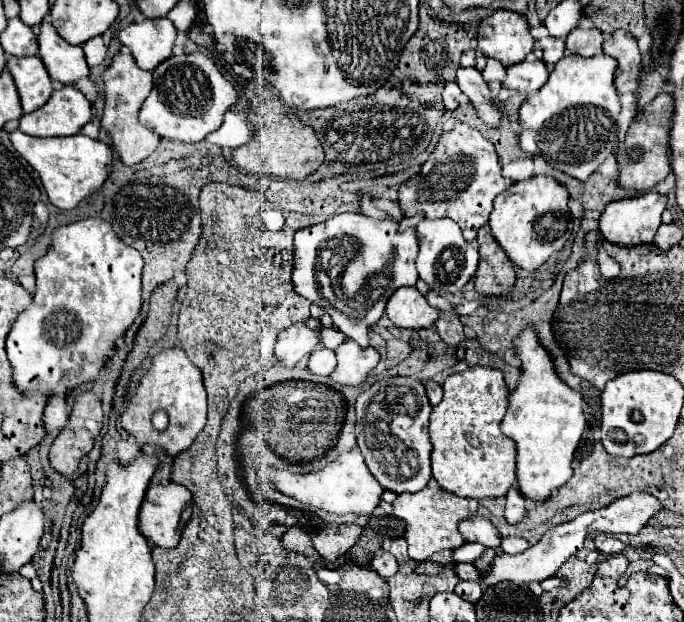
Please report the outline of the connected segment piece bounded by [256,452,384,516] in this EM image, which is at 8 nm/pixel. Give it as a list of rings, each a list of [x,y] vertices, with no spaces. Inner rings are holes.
[[[344,452],[340,454],[334,462],[326,464],[322,470],[316,472],[304,472],[304,474],[294,474],[286,468],[274,468],[268,464],[262,464],[260,456],[256,456],[258,464],[258,474],[266,474],[268,480],[274,484],[274,488],[290,496],[302,504],[308,504],[312,508],[320,508],[328,514],[372,514],[372,510],[378,506],[380,496],[382,496],[382,486],[378,486],[378,480],[370,474],[370,470],[364,464],[364,458],[360,452]]]

